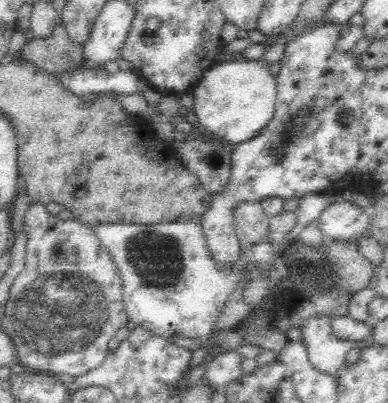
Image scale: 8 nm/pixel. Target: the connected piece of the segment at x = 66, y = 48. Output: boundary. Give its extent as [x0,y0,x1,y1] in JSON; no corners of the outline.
[16,24,83,74]

